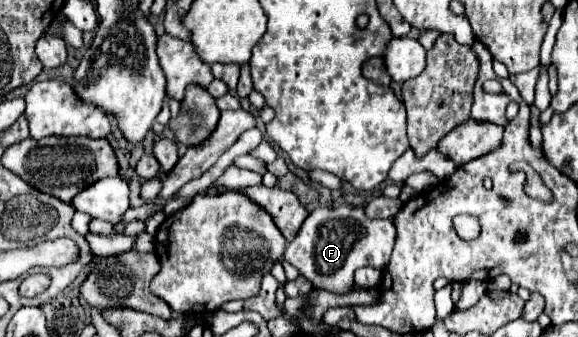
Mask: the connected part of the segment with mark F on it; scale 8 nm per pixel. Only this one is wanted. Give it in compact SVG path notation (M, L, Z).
M318 206L308 214L298 234L290 244L286 244L284 260L290 262L298 272L310 280L316 288L346 294L354 284L354 270L360 266L386 268L392 248L394 248L396 228L392 220L370 220L364 214L364 206L338 206L326 208Z

